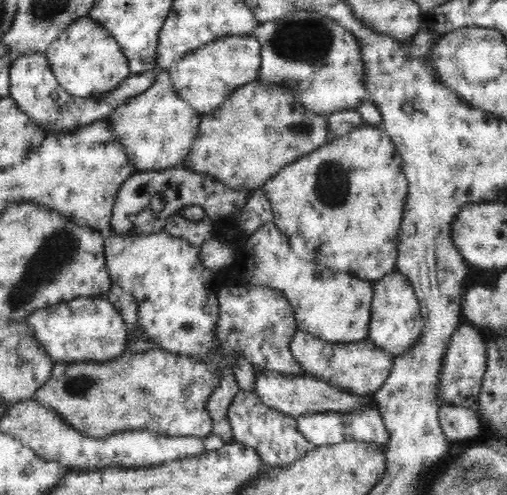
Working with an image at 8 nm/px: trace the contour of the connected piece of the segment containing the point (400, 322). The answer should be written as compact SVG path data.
M398 271L373 283L369 334L371 342L394 357L402 355L418 340L423 330L420 303L409 280Z

